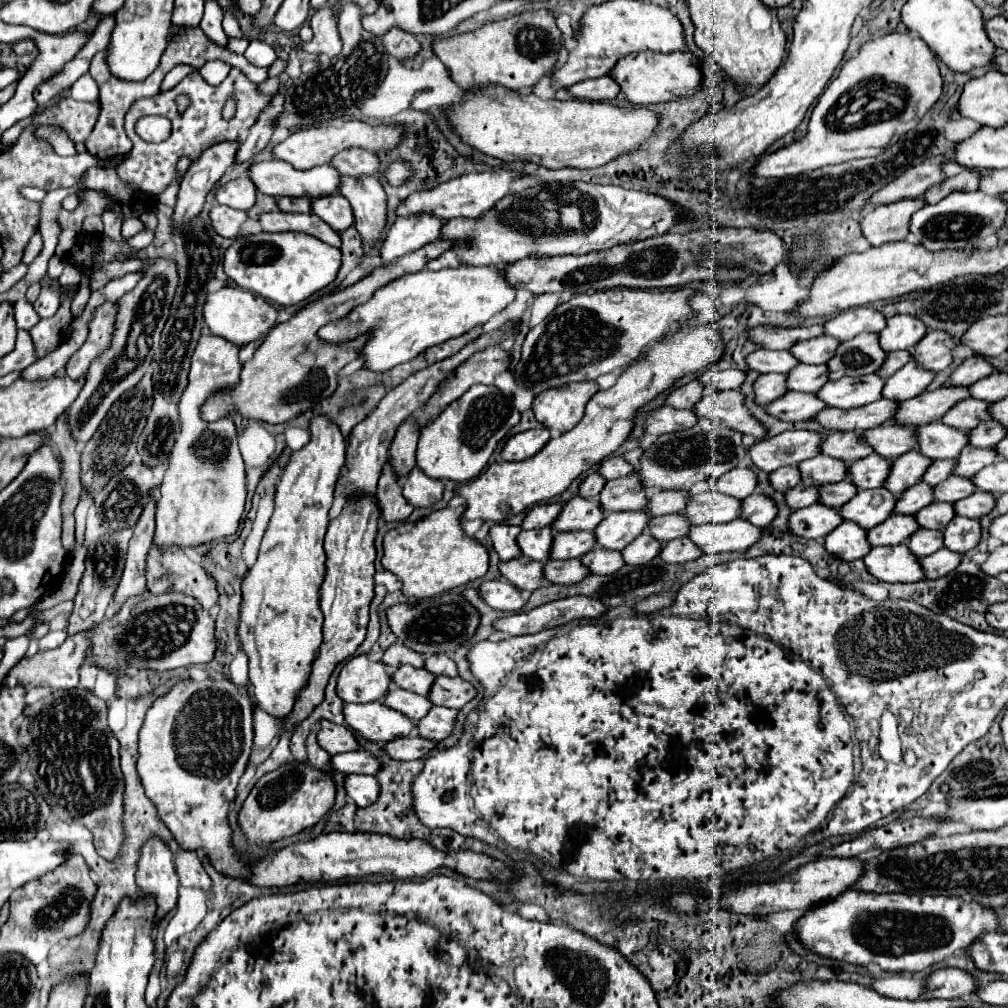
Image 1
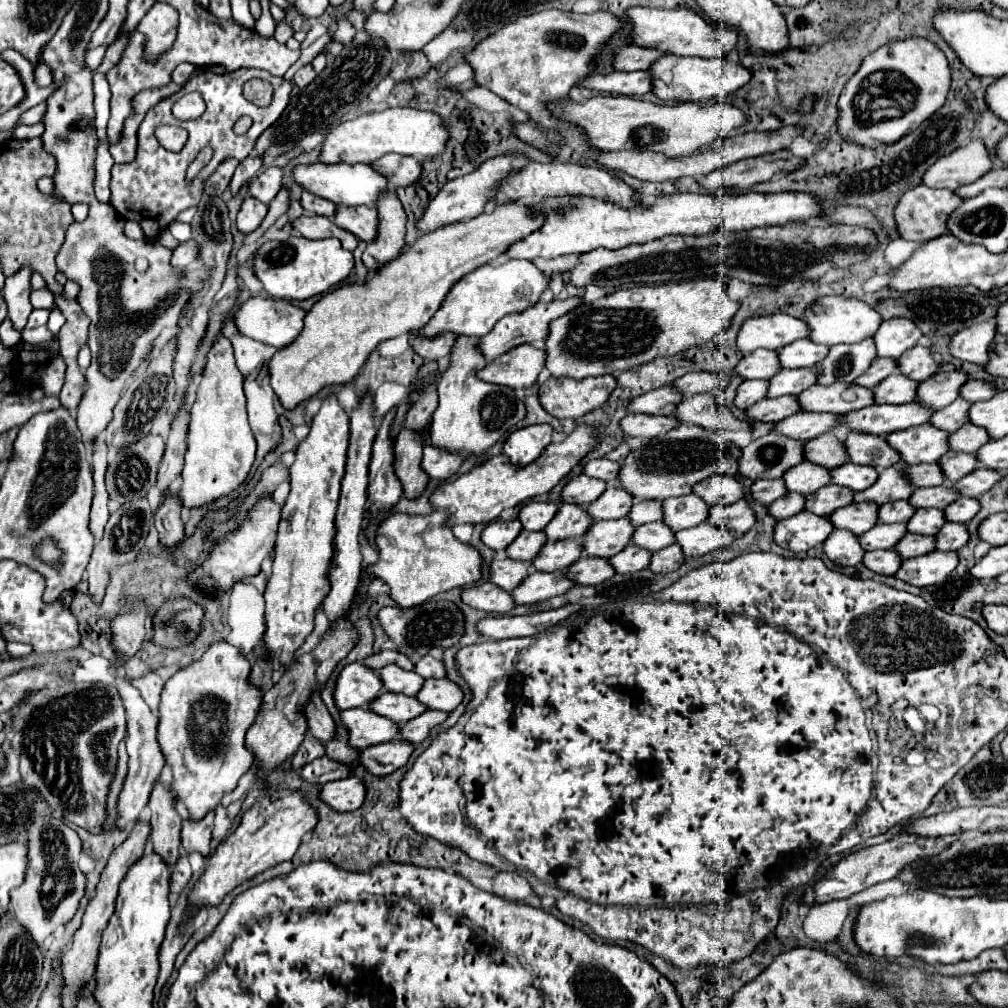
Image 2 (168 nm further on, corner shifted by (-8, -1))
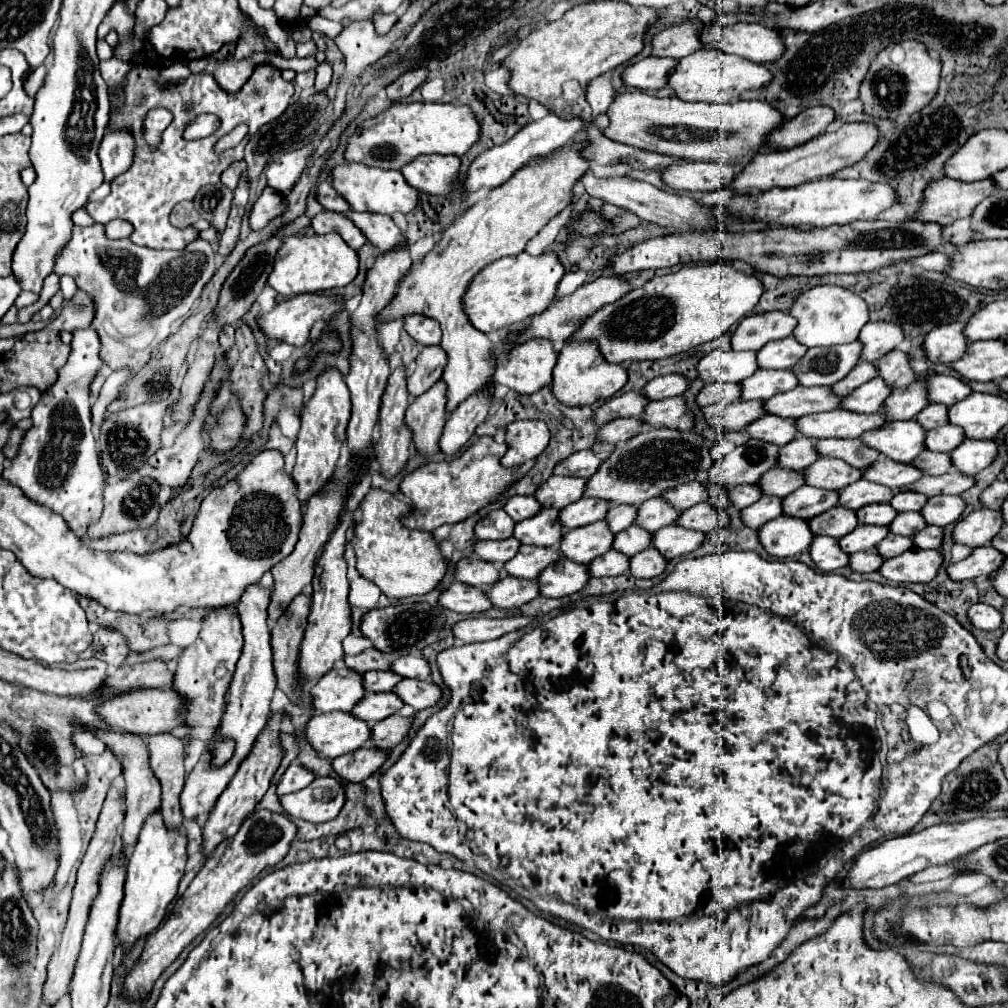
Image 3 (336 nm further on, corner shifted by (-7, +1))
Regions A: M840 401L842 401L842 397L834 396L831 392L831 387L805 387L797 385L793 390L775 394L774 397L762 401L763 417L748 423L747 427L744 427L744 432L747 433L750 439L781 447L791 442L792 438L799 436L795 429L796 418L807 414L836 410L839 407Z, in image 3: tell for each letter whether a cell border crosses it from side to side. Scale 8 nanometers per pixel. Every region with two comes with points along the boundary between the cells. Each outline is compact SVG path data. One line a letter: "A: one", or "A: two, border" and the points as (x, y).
A: two, border (764, 415), (771, 413), (776, 416), (795, 419)

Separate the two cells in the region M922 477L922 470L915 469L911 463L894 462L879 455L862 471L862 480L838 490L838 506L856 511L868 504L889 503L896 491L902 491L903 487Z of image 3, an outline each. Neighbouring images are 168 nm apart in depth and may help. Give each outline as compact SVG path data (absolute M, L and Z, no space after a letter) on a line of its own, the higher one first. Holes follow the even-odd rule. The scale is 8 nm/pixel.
M879 455L871 466L862 471L862 479L868 482L887 486L890 490L902 491L903 487L919 481L923 477L922 470L915 469L911 463L894 462L891 458Z
M862 479L852 482L850 486L845 486L842 490L838 490L838 506L856 511L868 504L889 503L894 493L887 486Z

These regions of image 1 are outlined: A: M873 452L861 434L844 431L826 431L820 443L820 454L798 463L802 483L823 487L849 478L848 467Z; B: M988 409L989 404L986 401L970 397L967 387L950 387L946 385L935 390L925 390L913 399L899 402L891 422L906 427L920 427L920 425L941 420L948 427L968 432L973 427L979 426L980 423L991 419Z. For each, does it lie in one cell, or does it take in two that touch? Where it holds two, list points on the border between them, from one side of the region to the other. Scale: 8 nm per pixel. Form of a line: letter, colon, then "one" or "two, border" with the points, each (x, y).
A: two, border (820, 454), (839, 458), (848, 465)
B: two, border (969, 397), (962, 398), (956, 402), (941, 419)

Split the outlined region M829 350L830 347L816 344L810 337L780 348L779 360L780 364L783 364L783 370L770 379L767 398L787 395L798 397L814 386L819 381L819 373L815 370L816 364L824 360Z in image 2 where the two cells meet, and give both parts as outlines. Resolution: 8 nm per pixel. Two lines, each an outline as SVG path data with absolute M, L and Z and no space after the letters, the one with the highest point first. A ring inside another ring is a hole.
M806 337L780 348L779 360L783 369L811 368L824 360L829 350L830 347L825 344L816 344L810 337Z
M815 367L780 370L770 379L767 398L787 395L798 397L817 381L819 381L819 373Z

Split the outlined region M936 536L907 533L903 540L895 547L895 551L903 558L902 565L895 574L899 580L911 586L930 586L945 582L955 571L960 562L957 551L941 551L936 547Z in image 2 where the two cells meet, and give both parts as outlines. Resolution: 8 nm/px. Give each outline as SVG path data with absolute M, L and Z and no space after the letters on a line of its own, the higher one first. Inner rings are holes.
M907 533L903 540L895 547L895 551L900 554L903 559L924 556L930 552L934 552L937 547L936 536L927 536L923 534Z
M941 551L903 559L895 574L899 580L911 586L930 586L945 582L960 562L957 551Z

